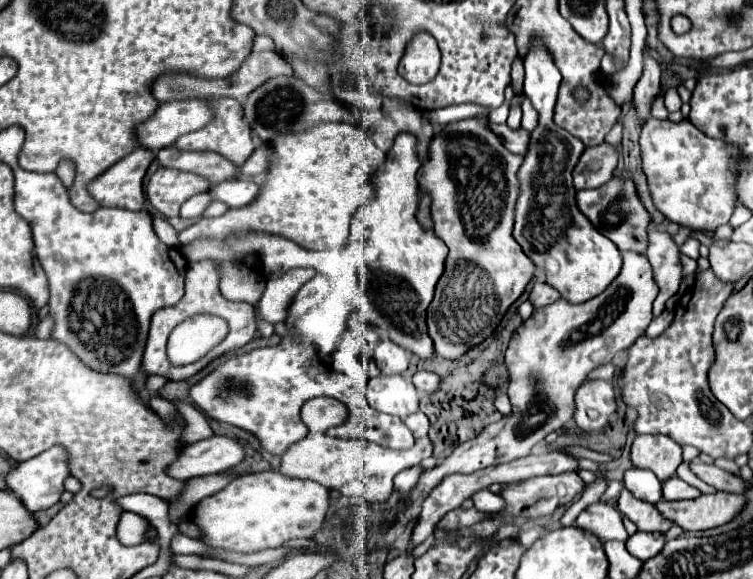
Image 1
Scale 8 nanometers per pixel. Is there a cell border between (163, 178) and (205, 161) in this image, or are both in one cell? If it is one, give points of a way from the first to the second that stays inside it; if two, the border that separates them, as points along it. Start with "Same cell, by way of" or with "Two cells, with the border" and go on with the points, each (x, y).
Two cells, with the border (160, 166), (166, 167), (167, 169), (176, 169), (179, 171), (200, 175), (201, 177), (203, 177), (203, 179), (206, 179), (211, 184), (211, 187)

